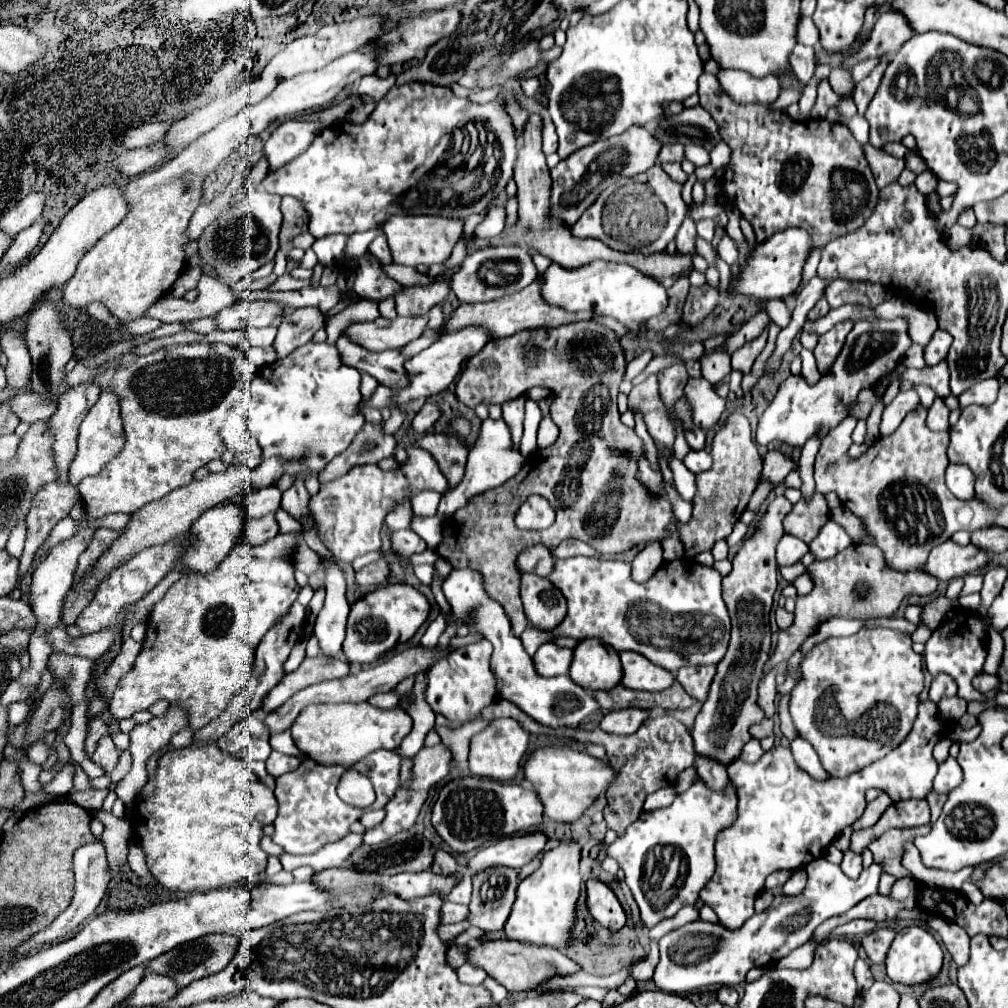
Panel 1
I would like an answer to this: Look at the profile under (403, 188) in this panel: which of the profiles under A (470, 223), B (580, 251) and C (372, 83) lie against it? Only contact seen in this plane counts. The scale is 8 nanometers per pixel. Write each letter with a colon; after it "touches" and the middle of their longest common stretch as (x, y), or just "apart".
A: touches (477, 213)
B: touches (516, 158)
C: touches (385, 93)

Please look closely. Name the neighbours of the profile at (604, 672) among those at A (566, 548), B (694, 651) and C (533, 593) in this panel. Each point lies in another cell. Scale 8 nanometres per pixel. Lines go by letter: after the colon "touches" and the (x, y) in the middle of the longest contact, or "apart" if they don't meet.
A: apart
B: touches (600, 640)
C: apart

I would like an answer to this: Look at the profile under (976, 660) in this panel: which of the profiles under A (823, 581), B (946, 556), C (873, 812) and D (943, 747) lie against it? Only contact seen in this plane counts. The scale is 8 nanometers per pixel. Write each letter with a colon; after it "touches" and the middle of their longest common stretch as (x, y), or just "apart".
A: apart
B: apart
C: apart
D: apart

